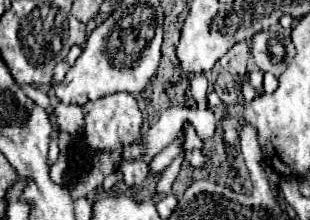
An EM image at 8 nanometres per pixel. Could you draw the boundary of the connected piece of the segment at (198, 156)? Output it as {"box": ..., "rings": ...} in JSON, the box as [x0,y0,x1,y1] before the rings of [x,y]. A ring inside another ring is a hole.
{"box":[184,150,206,168],"rings":[[[188,150],[188,152],[184,152],[184,160],[190,162],[190,166],[194,166],[194,168],[204,168],[206,154],[202,150]]]}

